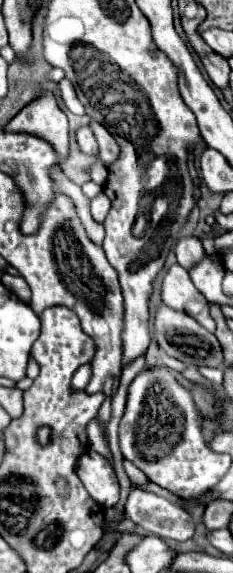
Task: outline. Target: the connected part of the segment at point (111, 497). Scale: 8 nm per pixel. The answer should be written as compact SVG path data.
M88 450L78 460L78 476L94 500L104 508L112 508L120 500L120 484L110 464L96 452Z

